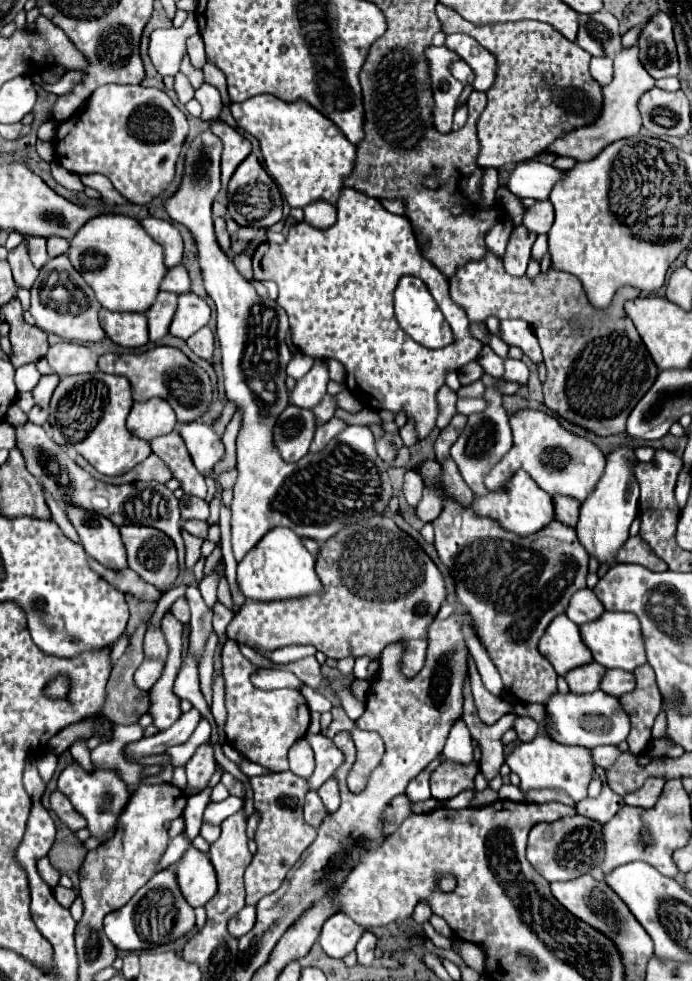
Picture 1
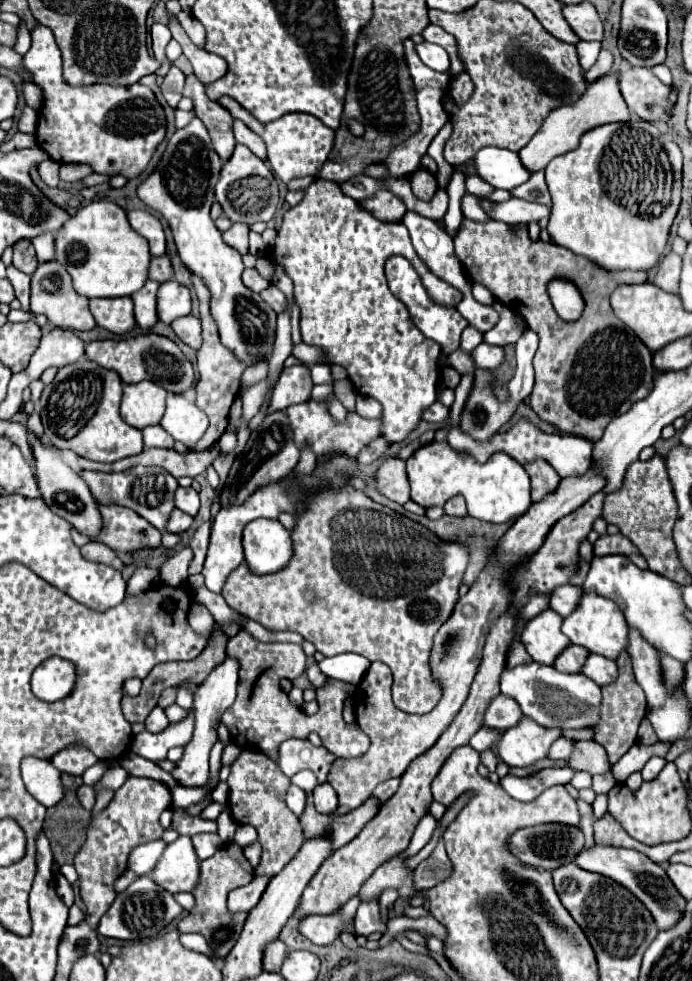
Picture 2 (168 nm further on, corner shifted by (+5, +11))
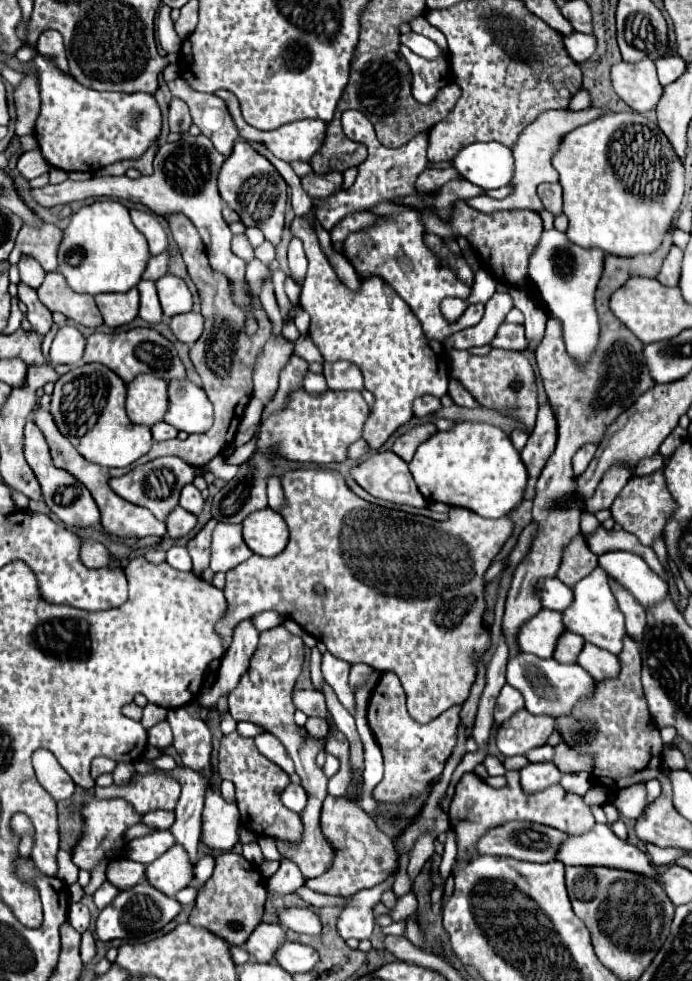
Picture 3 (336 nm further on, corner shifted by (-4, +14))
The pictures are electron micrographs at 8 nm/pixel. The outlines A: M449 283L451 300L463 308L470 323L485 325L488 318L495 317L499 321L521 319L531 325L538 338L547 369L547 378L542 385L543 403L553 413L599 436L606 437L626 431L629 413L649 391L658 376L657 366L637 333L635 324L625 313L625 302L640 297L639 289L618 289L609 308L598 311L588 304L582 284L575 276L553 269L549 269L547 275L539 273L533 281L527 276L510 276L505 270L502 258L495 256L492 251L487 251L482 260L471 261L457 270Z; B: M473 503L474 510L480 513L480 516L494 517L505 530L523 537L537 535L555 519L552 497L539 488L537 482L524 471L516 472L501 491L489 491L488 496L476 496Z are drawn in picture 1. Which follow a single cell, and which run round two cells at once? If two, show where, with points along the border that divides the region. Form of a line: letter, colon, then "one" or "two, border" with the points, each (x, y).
A: one
B: one

